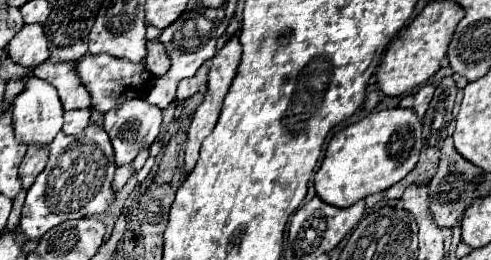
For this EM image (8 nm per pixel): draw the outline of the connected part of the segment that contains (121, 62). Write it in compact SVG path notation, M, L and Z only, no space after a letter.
M87 54L85 58L81 58L77 62L77 72L79 72L79 78L83 80L83 84L87 86L87 90L93 96L93 108L97 112L103 112L103 114L107 110L119 106L125 100L145 98L147 92L149 92L149 86L153 82L153 78L155 78L147 70L147 66L143 66L143 62L133 64L133 62L127 62L125 58L113 58L109 54L99 54L99 56Z

